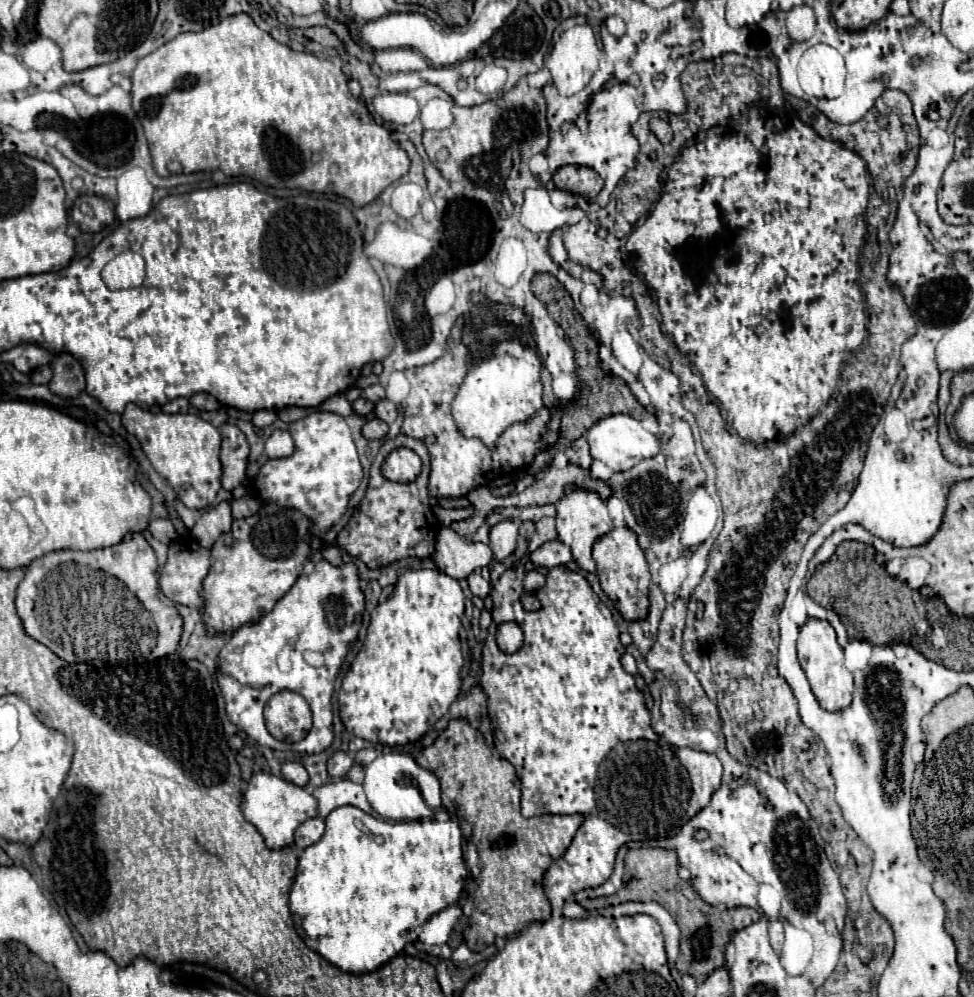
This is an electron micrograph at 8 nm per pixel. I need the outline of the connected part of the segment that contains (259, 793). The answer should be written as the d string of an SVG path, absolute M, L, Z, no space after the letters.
M254 773L248 789L244 791L242 811L244 817L262 833L268 849L284 849L294 845L294 831L306 821L318 815L318 801L302 787L274 777L270 773Z

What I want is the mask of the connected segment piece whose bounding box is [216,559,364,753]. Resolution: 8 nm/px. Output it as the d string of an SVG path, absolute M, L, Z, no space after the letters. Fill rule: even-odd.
M318 561L314 565L314 571L310 575L300 575L298 581L292 585L292 589L272 607L272 611L264 613L260 617L260 621L256 623L246 623L242 625L238 631L234 631L234 635L230 637L230 641L222 647L220 655L218 655L218 685L222 689L222 695L226 699L226 713L228 713L228 719L238 727L242 729L250 739L258 741L260 745L266 745L270 749L280 749L280 751L298 751L298 753L320 753L324 749L328 749L334 741L334 731L332 731L332 689L334 689L334 679L338 675L338 669L346 657L346 651L350 647L350 643L356 641L358 637L358 629L360 629L360 619L362 619L362 613L364 613L364 593L360 589L360 575L358 575L358 569L354 563L344 563L340 567L334 567L330 565L328 561ZM292 637L298 637L298 643L292 651L292 659L290 659L290 667L286 669L280 669L278 667L278 655L282 651L282 647L288 643L288 639ZM306 649L312 649L312 651L320 651L324 655L324 665L322 667L312 667L304 661L302 653ZM278 691L296 691L300 693L310 709L312 709L312 715L314 715L314 725L312 729L308 731L308 735L304 737L304 741L300 743L282 743L282 741L276 741L266 725L264 725L264 717L262 717L262 711L264 711L264 705L266 701L278 693Z

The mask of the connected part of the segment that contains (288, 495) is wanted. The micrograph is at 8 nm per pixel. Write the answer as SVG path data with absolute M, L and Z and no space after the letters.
M314 411L298 421L290 430L294 437L294 455L282 459L268 459L254 477L254 493L262 503L276 503L278 507L298 509L312 523L312 549L322 545L324 533L342 519L348 511L348 501L362 481L362 465L352 439L352 431L342 415L330 411Z

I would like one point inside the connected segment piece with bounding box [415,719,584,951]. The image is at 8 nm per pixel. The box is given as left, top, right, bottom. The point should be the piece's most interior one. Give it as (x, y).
(515, 852)

